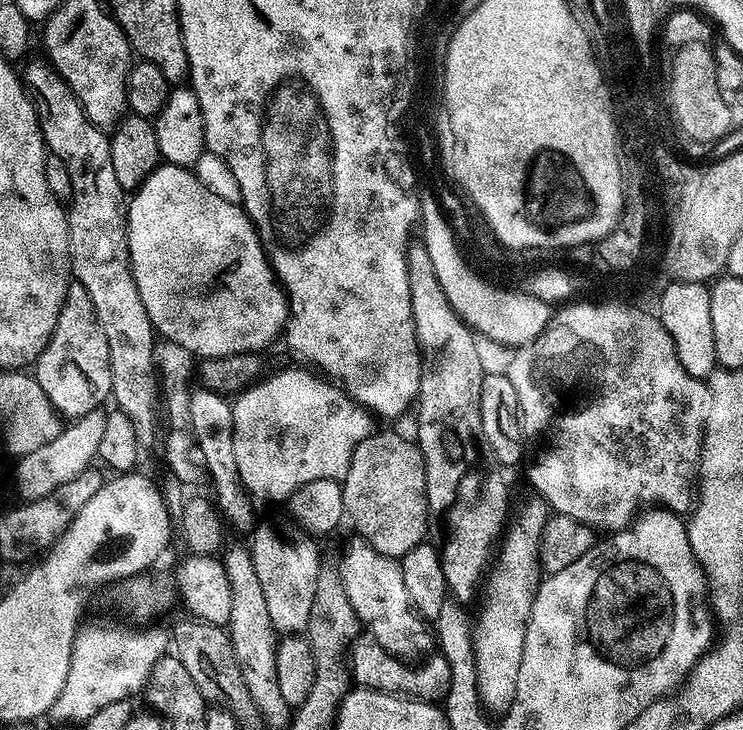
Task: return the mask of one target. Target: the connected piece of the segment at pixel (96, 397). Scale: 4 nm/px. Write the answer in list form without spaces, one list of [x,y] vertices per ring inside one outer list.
[[[69,283],[58,322],[50,342],[36,360],[34,375],[46,398],[50,398],[56,411],[64,418],[79,418],[97,411],[100,403],[111,397],[110,346],[106,346],[106,334],[102,334],[102,326],[94,314],[94,302],[90,302],[90,294],[86,294],[86,286]]]

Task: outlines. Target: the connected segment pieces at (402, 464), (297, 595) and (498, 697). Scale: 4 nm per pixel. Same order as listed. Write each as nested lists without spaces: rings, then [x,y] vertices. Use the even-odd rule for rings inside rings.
[[[373,431],[354,450],[350,458],[350,470],[346,470],[342,481],[342,498],[347,519],[352,519],[356,527],[355,535],[365,540],[378,554],[386,554],[393,558],[405,556],[414,546],[425,543],[427,532],[430,532],[428,523],[428,495],[426,494],[426,470],[424,459],[420,453],[419,444],[399,436],[396,432]]]
[[[257,523],[250,536],[250,551],[258,582],[262,582],[270,622],[277,633],[304,634],[310,622],[310,606],[314,606],[314,590],[318,590],[322,561],[317,541],[295,523],[287,523]]]
[[[533,498],[520,513],[511,517],[506,531],[498,544],[500,561],[491,565],[486,579],[482,584],[484,601],[480,604],[480,613],[475,613],[472,629],[472,646],[476,655],[477,690],[480,691],[480,702],[489,713],[503,714],[514,702],[514,694],[518,690],[518,666],[522,666],[524,643],[526,642],[526,626],[532,617],[532,607],[536,601],[536,592],[540,589],[542,579],[542,563],[540,561],[540,540],[543,538],[544,527],[550,519],[550,508],[544,500]]]

